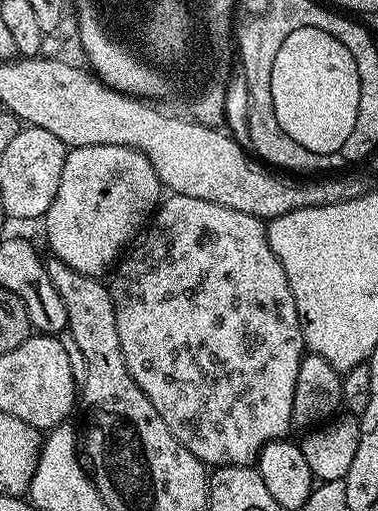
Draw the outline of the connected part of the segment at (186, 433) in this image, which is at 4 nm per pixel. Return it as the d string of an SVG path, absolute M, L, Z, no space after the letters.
M170 195L158 205L141 237L142 242L136 247L134 245L117 262L113 270L114 278L108 281L116 315L116 331L120 335L120 351L124 351L124 363L132 379L136 379L140 391L144 391L152 407L156 407L156 415L164 419L168 431L172 431L174 438L188 451L192 451L192 455L196 455L196 459L200 459L203 465L253 466L257 462L258 452L269 441L283 440L289 434L286 432L292 429L292 395L296 391L296 371L300 371L300 363L304 356L302 321L296 311L296 299L292 295L288 275L284 275L284 267L276 259L268 243L263 218L244 215L244 211L232 211L232 207L224 207L220 203L208 203L208 199Z

